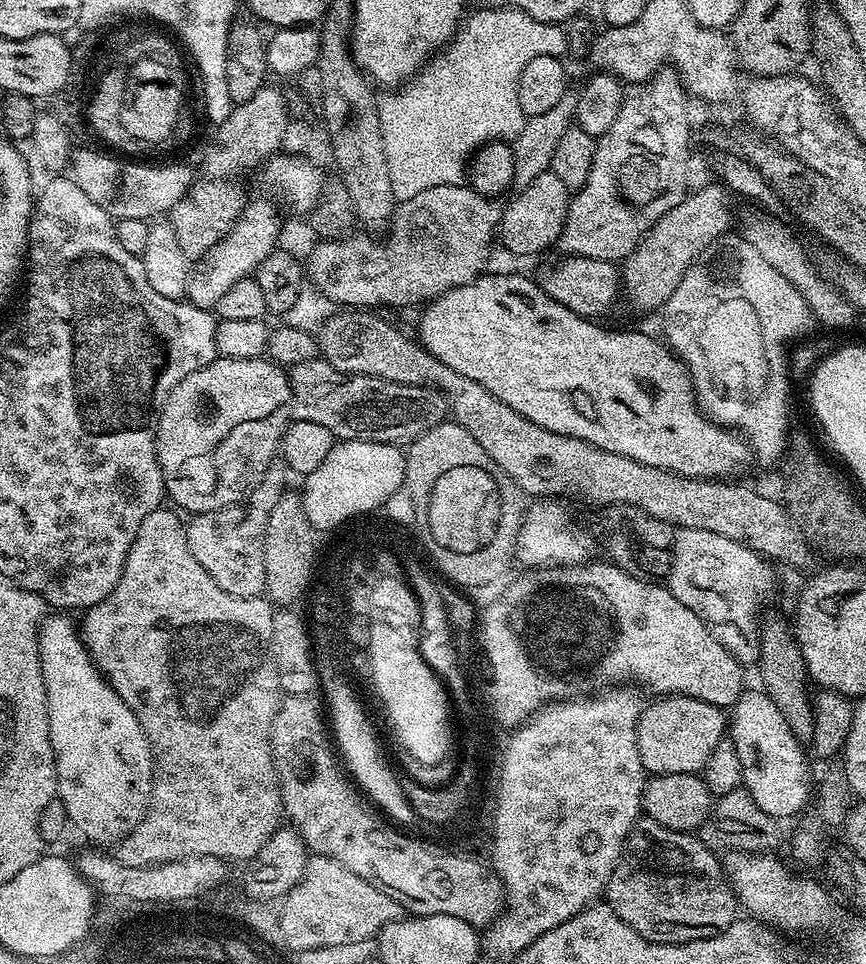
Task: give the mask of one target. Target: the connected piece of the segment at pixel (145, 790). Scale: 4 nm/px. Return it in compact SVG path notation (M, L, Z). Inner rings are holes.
M48 614L40 622L38 650L42 662L42 678L46 682L50 742L56 759L56 790L62 806L66 806L68 823L77 828L96 846L115 846L142 822L152 797L152 748L130 706L108 683L97 661L88 653L81 633L72 625L68 614Z

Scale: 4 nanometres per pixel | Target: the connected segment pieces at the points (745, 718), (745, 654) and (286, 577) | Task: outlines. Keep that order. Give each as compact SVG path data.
M741 692L730 709L730 738L734 746L738 746L738 759L742 761L743 787L747 788L754 802L766 810L766 814L777 818L795 817L808 807L810 784L808 788L805 747L794 738L790 726L786 726L786 718L782 718L767 692Z
M682 528L672 541L666 586L682 606L690 606L690 610L702 618L714 638L730 650L741 666L749 666L755 665L760 658L762 613L764 603L776 588L775 570L757 552L730 538L722 538L722 534Z
M292 490L285 491L284 495L278 498L277 504L274 506L274 510L270 510L270 522L266 522L266 534L264 535L264 545L262 546L262 563L266 566L266 586L264 587L267 599L276 606L292 606L296 599L303 594L308 588L308 583L314 580L314 574L312 578L312 567L317 567L318 558L316 562L316 539L318 539L317 533L314 531L312 523L306 518L306 510L304 509L303 495L292 493Z

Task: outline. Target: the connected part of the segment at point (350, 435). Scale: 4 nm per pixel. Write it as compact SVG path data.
M323 358L300 362L288 372L288 380L292 383L291 415L297 420L326 426L337 441L365 440L407 446L426 430L446 420L444 395L435 388L406 386L377 376L339 372Z

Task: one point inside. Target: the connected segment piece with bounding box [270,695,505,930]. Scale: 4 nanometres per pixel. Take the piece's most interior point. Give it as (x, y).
(328, 810)

